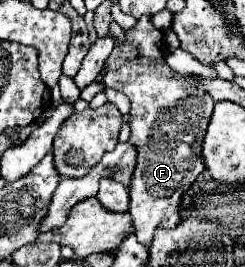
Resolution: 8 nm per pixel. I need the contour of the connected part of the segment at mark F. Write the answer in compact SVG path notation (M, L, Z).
M139 18L137 26L127 32L127 44L117 46L113 54L105 62L107 72L103 76L105 86L123 92L131 100L129 110L129 124L131 124L131 142L137 146L137 166L131 182L131 204L129 214L133 218L135 236L143 246L153 242L153 234L157 228L177 228L179 224L179 200L185 190L195 182L195 178L203 172L205 164L201 160L201 140L207 130L207 122L213 112L213 98L199 90L187 76L173 72L165 64L165 46L163 46L163 32L157 30L151 18Z

